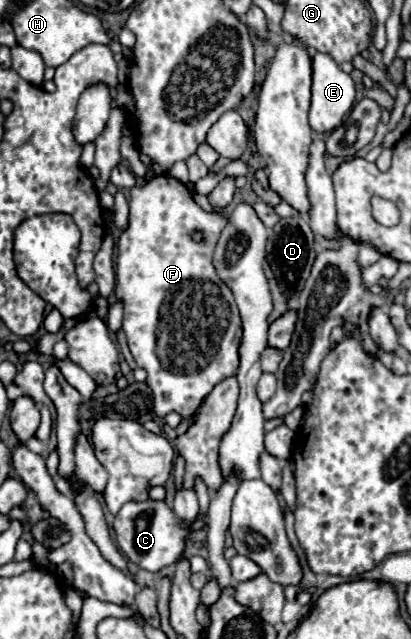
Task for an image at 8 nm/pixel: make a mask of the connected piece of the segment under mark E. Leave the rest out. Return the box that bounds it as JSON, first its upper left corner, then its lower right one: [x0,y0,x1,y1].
[310,53,356,133]

